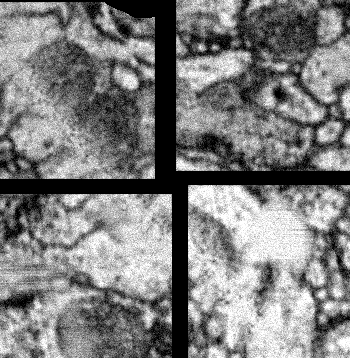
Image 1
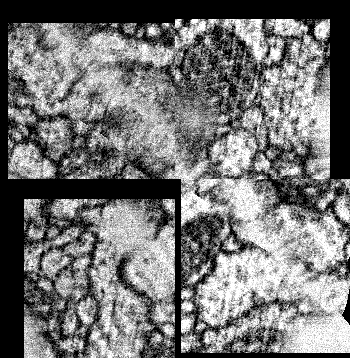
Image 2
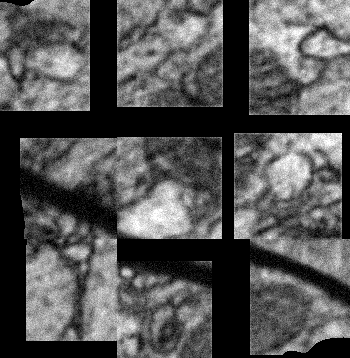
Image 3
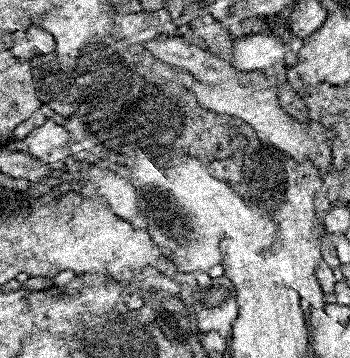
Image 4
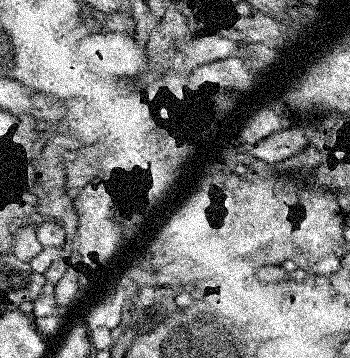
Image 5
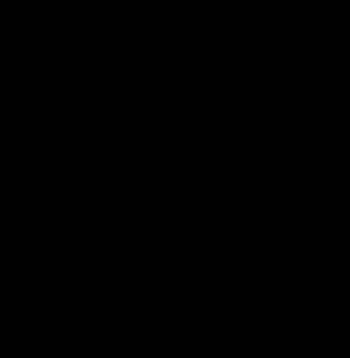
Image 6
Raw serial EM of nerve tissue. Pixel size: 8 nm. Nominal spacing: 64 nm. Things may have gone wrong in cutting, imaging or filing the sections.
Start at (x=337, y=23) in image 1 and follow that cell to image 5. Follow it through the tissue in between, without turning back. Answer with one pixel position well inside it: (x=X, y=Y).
(x=59, y=8)

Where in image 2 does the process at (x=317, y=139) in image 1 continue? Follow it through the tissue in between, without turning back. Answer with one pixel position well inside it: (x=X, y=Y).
(x=76, y=159)

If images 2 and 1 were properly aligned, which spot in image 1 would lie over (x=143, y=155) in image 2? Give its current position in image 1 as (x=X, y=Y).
(x=203, y=128)

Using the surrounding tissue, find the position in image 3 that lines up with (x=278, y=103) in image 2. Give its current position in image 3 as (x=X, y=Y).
(x=295, y=137)

